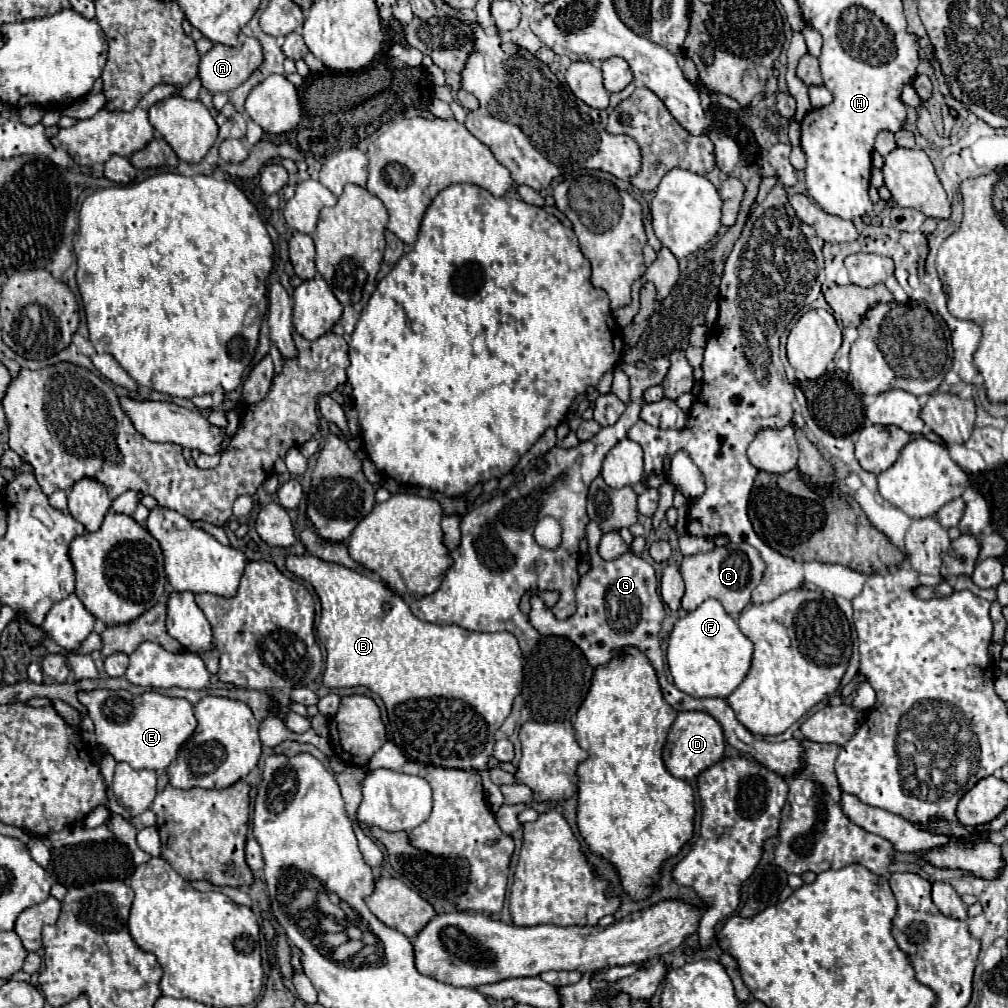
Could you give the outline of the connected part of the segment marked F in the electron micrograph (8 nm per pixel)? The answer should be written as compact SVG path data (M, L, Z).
M706 599L674 623L666 651L674 685L692 697L726 699L746 677L752 661L752 641L716 599Z

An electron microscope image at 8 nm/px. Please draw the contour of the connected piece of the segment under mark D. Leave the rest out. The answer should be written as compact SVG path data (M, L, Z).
M680 711L664 745L664 763L674 777L692 779L722 759L724 745L722 727L712 715L704 711Z

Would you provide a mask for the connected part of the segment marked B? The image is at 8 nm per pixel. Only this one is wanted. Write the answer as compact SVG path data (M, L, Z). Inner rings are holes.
M288 555L286 557L286 567L288 571L292 571L294 575L302 577L304 581L308 581L318 599L320 599L320 605L322 605L322 613L320 613L320 623L316 627L316 635L318 635L318 641L322 643L322 647L326 649L326 671L324 671L324 687L328 689L336 689L336 687L358 687L358 685L364 685L368 687L370 691L378 693L388 709L388 719L390 723L396 727L396 733L394 733L394 743L406 753L408 759L412 761L418 761L418 763L424 763L424 765L438 765L438 767L454 767L454 769L476 769L480 773L484 773L484 787L488 789L490 797L498 797L500 791L496 785L488 783L488 757L492 755L492 747L494 747L494 733L496 729L504 723L504 719L508 717L510 709L512 709L512 701L514 697L518 695L520 691L520 683L522 683L522 651L518 647L518 641L512 633L508 631L502 631L502 633L474 633L474 631L466 631L458 625L432 625L432 623L426 623L426 621L420 621L416 615L412 615L410 607L406 605L406 601L398 595L394 595L380 579L374 579L374 577L366 577L366 575L360 575L344 565L338 565L338 563L326 563L326 561L320 561L318 557L312 557L312 555ZM384 601L390 601L392 609L388 613L382 611L382 605Z

